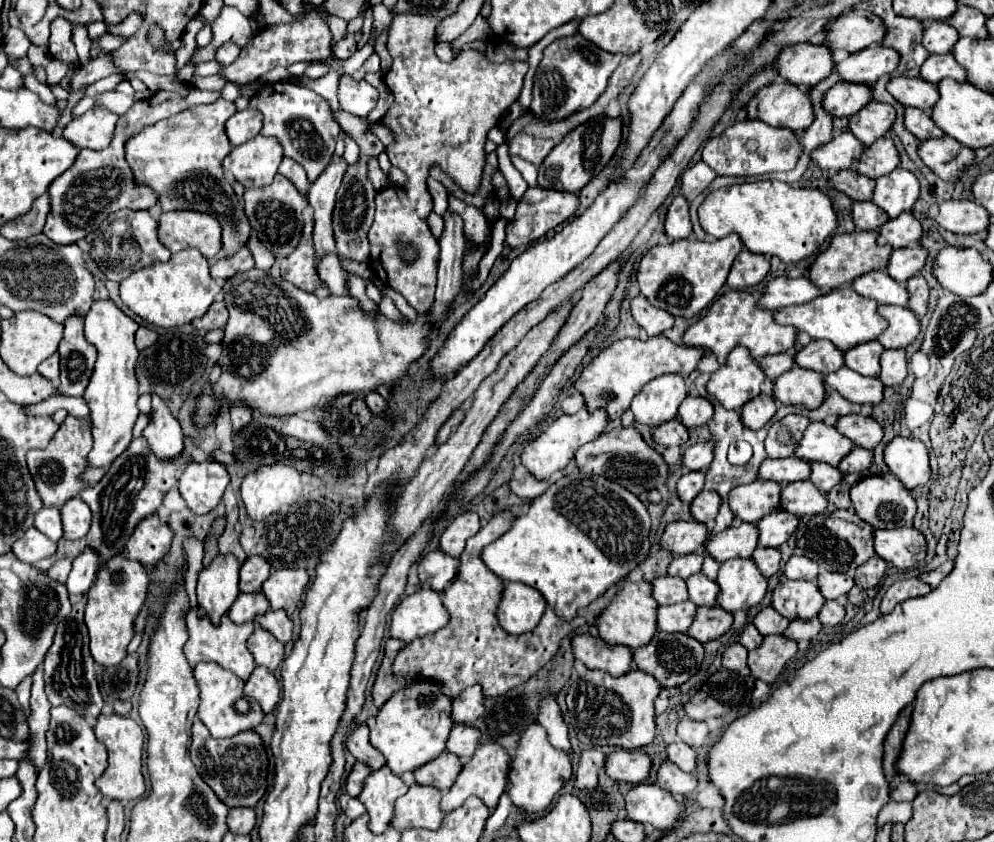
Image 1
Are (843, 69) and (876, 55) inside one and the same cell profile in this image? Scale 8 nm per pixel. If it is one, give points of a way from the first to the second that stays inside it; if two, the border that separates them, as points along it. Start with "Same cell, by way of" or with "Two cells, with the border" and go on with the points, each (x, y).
Same cell, by way of (861, 62)

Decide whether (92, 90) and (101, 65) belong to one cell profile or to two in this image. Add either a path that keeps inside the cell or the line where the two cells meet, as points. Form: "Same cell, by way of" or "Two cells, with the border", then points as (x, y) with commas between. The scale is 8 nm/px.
Two cells, with the border (86, 87), (110, 75), (124, 74)

